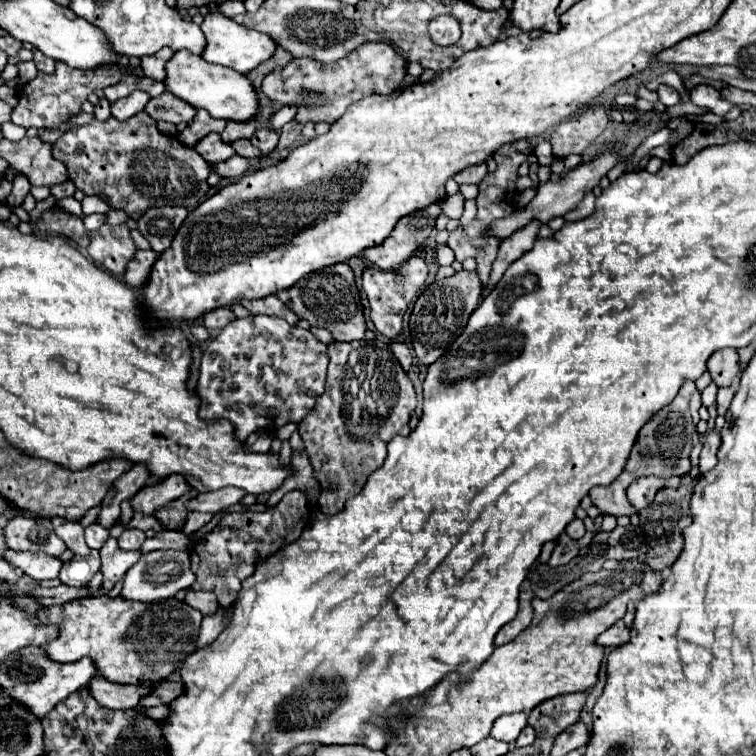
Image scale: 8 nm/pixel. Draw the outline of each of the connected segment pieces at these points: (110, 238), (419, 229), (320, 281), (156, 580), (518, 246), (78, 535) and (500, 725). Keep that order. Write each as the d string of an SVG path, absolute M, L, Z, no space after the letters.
M103 224L99 230L89 232L89 246L87 252L95 264L99 264L103 270L123 276L129 260L137 252L137 246L129 234L129 228L125 224L109 226Z
M413 214L403 216L383 244L365 250L365 260L381 270L395 270L413 256L413 252L427 240L431 230L433 226L429 218Z
M347 262L321 268L301 278L301 282L295 282L291 288L277 292L277 298L281 298L281 302L297 314L297 318L307 320L311 326L329 330L335 340L351 342L351 340L365 338L367 324L363 318L363 304L361 304L359 290L355 286L353 270L349 268Z
M155 550L149 554L141 554L139 562L127 570L123 578L123 590L121 598L123 600L137 600L137 602L157 602L165 598L173 598L179 590L191 588L195 582L195 574L191 572L191 562L189 562L189 552L177 552L177 550Z
M531 222L531 226L525 226L525 230L519 230L519 234L513 234L513 236L505 238L505 240L501 242L499 254L497 254L497 258L495 258L495 262L493 262L493 268L491 268L489 284L485 286L481 298L485 298L487 294L491 294L493 288L497 286L497 282L503 278L505 270L533 246L533 242L537 240L539 226L541 226L539 222Z
M53 518L51 520L55 526L55 534L67 544L67 548L77 554L77 556L89 556L89 546L85 544L83 538L83 526L79 522L69 522L65 518Z
M505 714L505 716L495 720L491 736L511 744L517 740L517 736L525 724L527 724L527 714Z

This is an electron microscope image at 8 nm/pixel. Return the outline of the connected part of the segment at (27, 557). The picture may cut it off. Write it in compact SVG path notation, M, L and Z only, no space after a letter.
M5 550L3 558L15 566L21 568L27 576L33 580L47 580L47 578L57 578L63 562L59 558L49 558L49 554L21 554L13 550Z

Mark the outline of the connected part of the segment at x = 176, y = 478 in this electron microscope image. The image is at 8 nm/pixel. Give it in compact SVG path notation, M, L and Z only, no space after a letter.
M173 474L157 484L151 486L143 486L133 498L131 498L131 508L135 512L153 516L159 508L167 506L169 502L177 500L183 496L183 492L187 492L189 486L185 482L185 478L181 478L179 474Z

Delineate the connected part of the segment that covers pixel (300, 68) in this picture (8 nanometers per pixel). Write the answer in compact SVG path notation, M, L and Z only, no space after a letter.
M365 42L345 58L333 62L333 64L321 64L313 58L295 58L285 68L271 72L263 78L263 94L267 94L271 100L281 104L297 104L299 112L297 116L285 124L279 132L279 146L277 150L291 148L295 136L301 132L305 122L313 120L333 124L349 104L361 100L369 94L391 94L399 84L405 80L407 62L393 50L393 46L385 42Z

